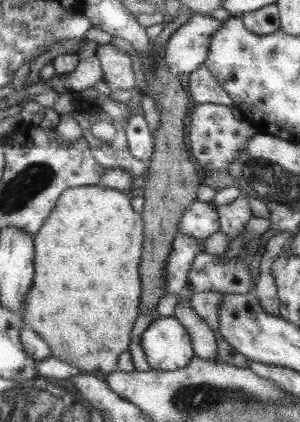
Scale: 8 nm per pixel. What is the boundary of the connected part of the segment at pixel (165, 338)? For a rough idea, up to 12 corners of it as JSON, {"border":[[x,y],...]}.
{"border":[[175,315],[157,319],[141,344],[154,370],[176,371],[196,356]]}

